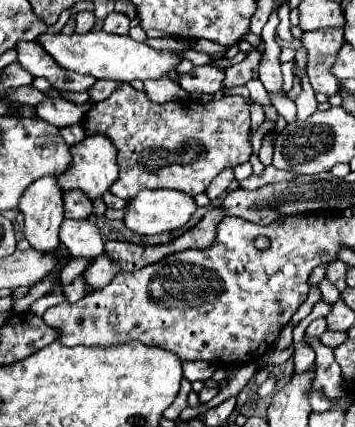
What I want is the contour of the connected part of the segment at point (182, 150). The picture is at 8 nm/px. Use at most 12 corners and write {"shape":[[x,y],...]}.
{"shape":[[132,85],[86,133],[118,149],[110,191],[204,193],[250,159],[250,103],[152,103]]}

